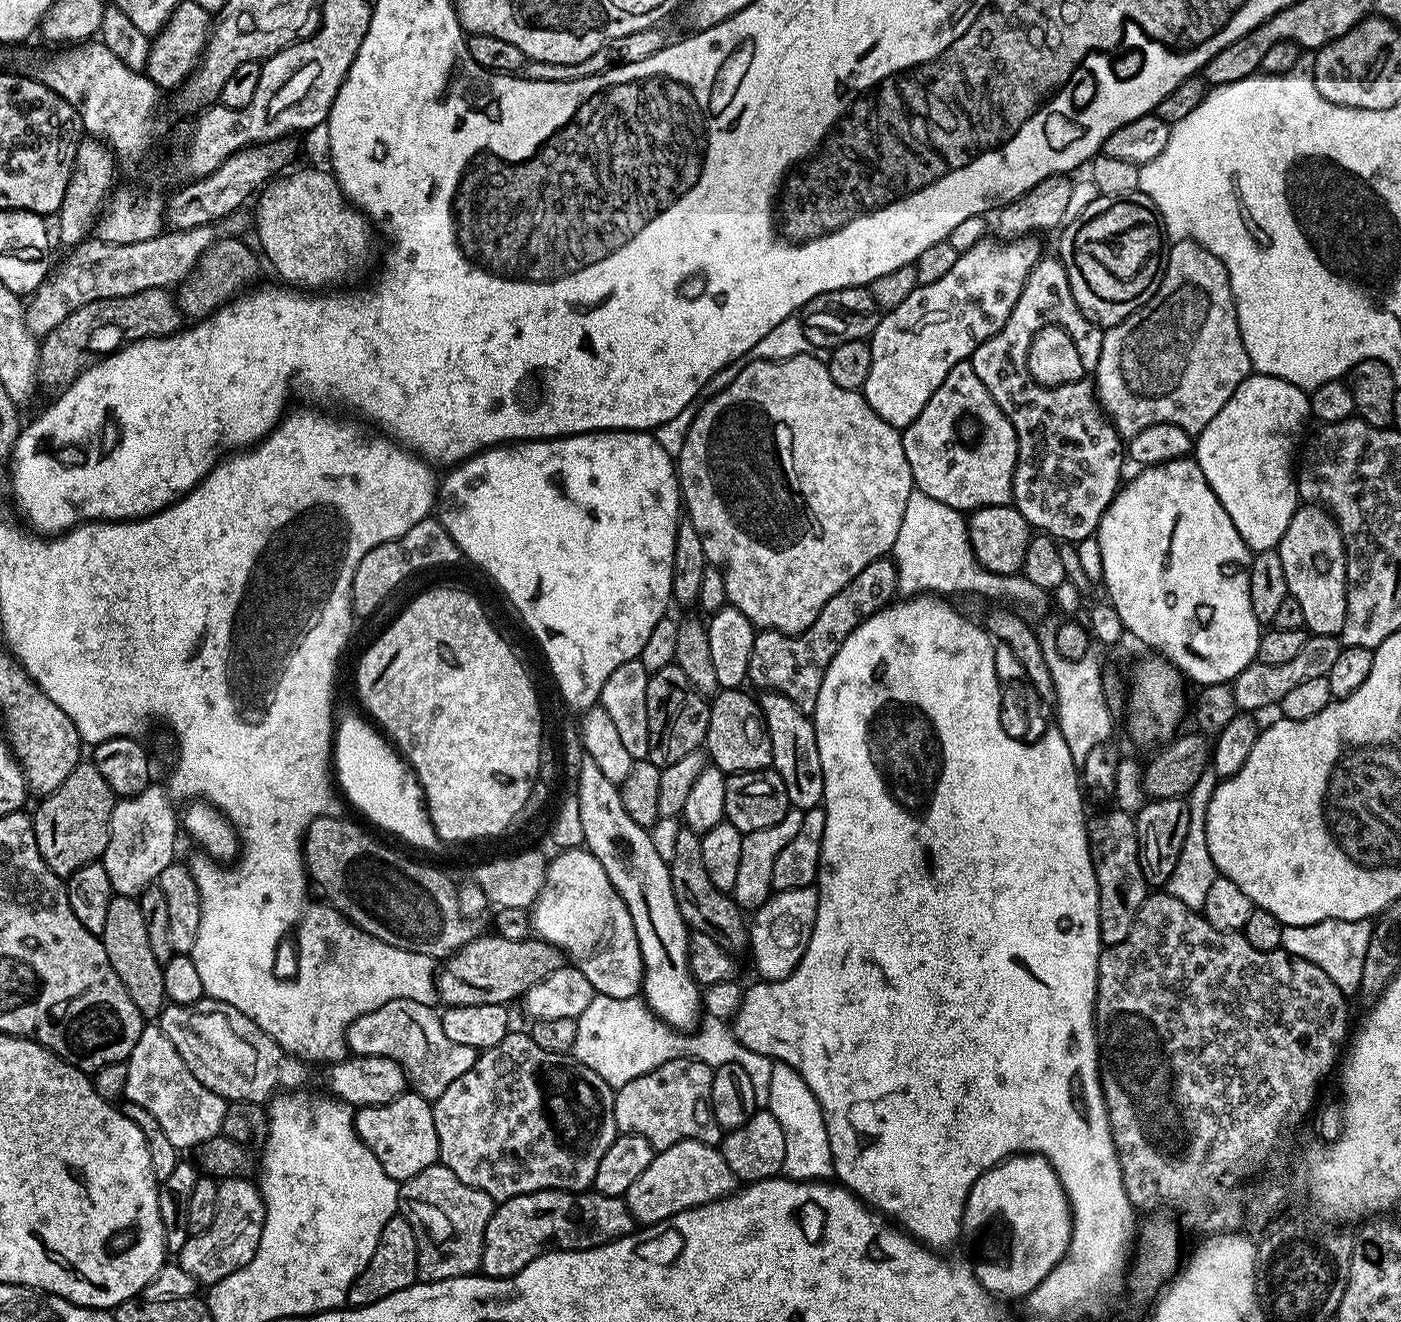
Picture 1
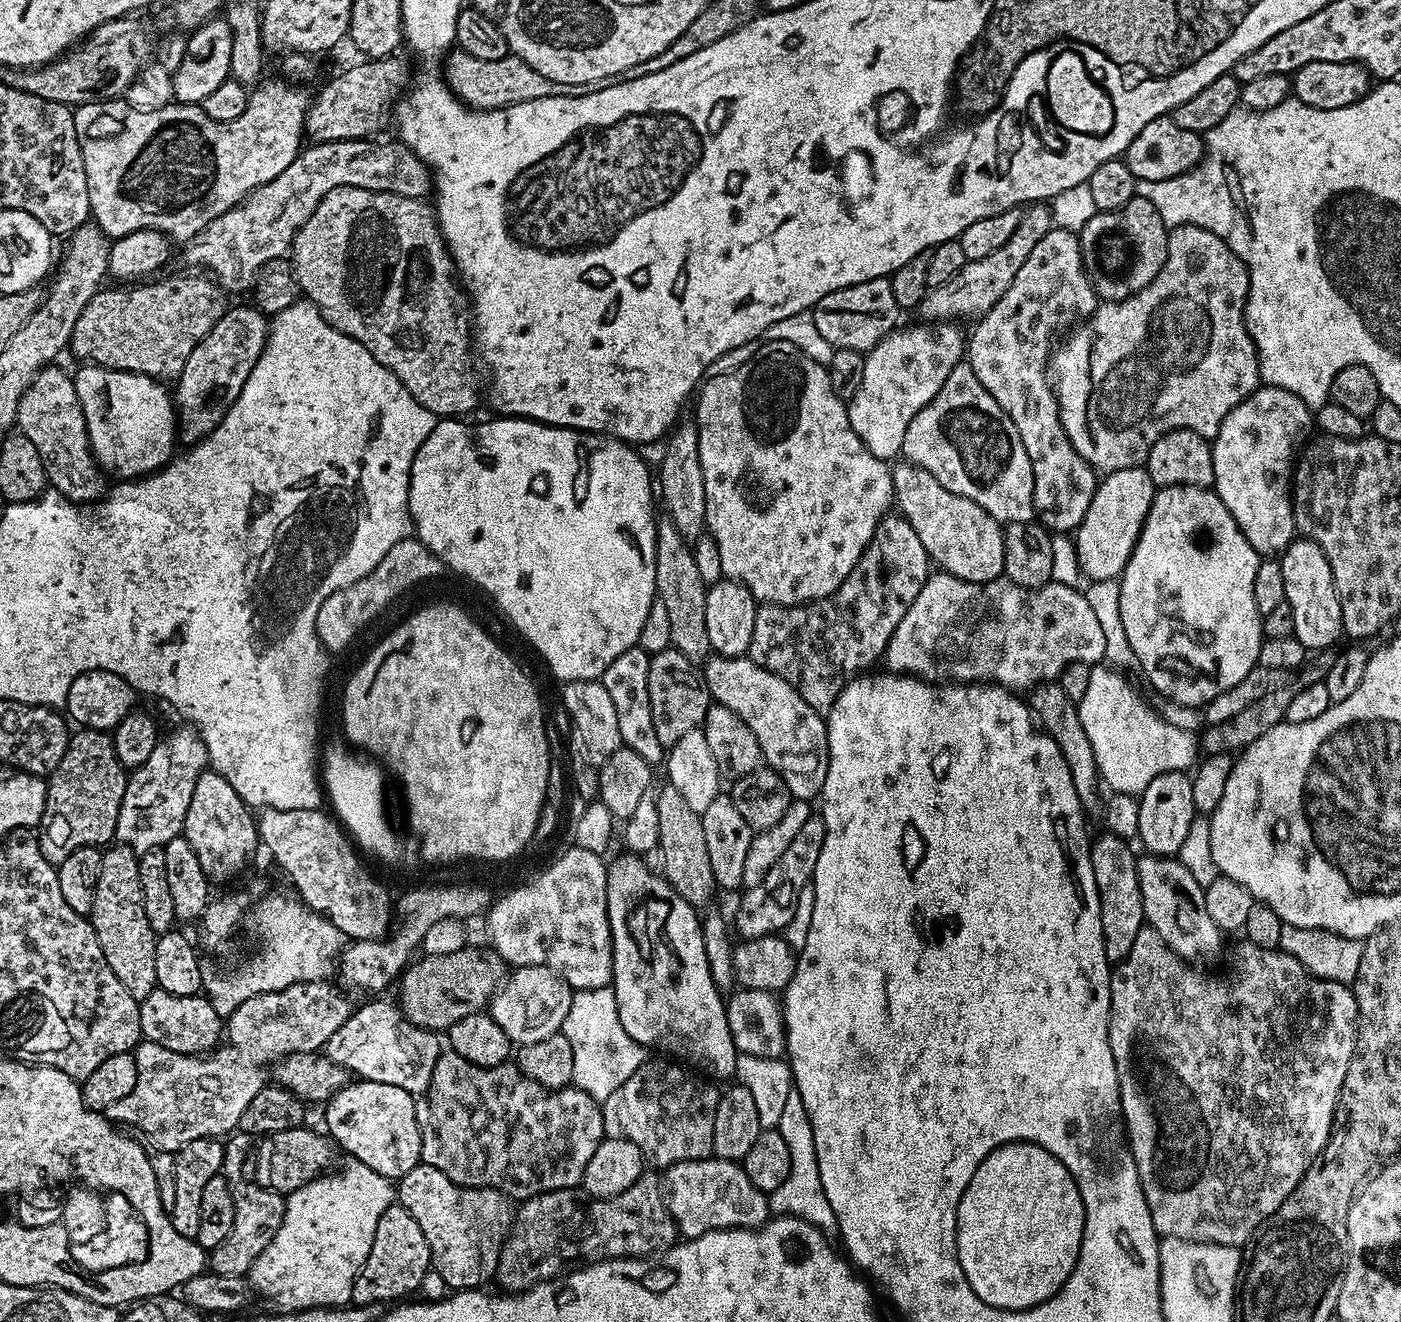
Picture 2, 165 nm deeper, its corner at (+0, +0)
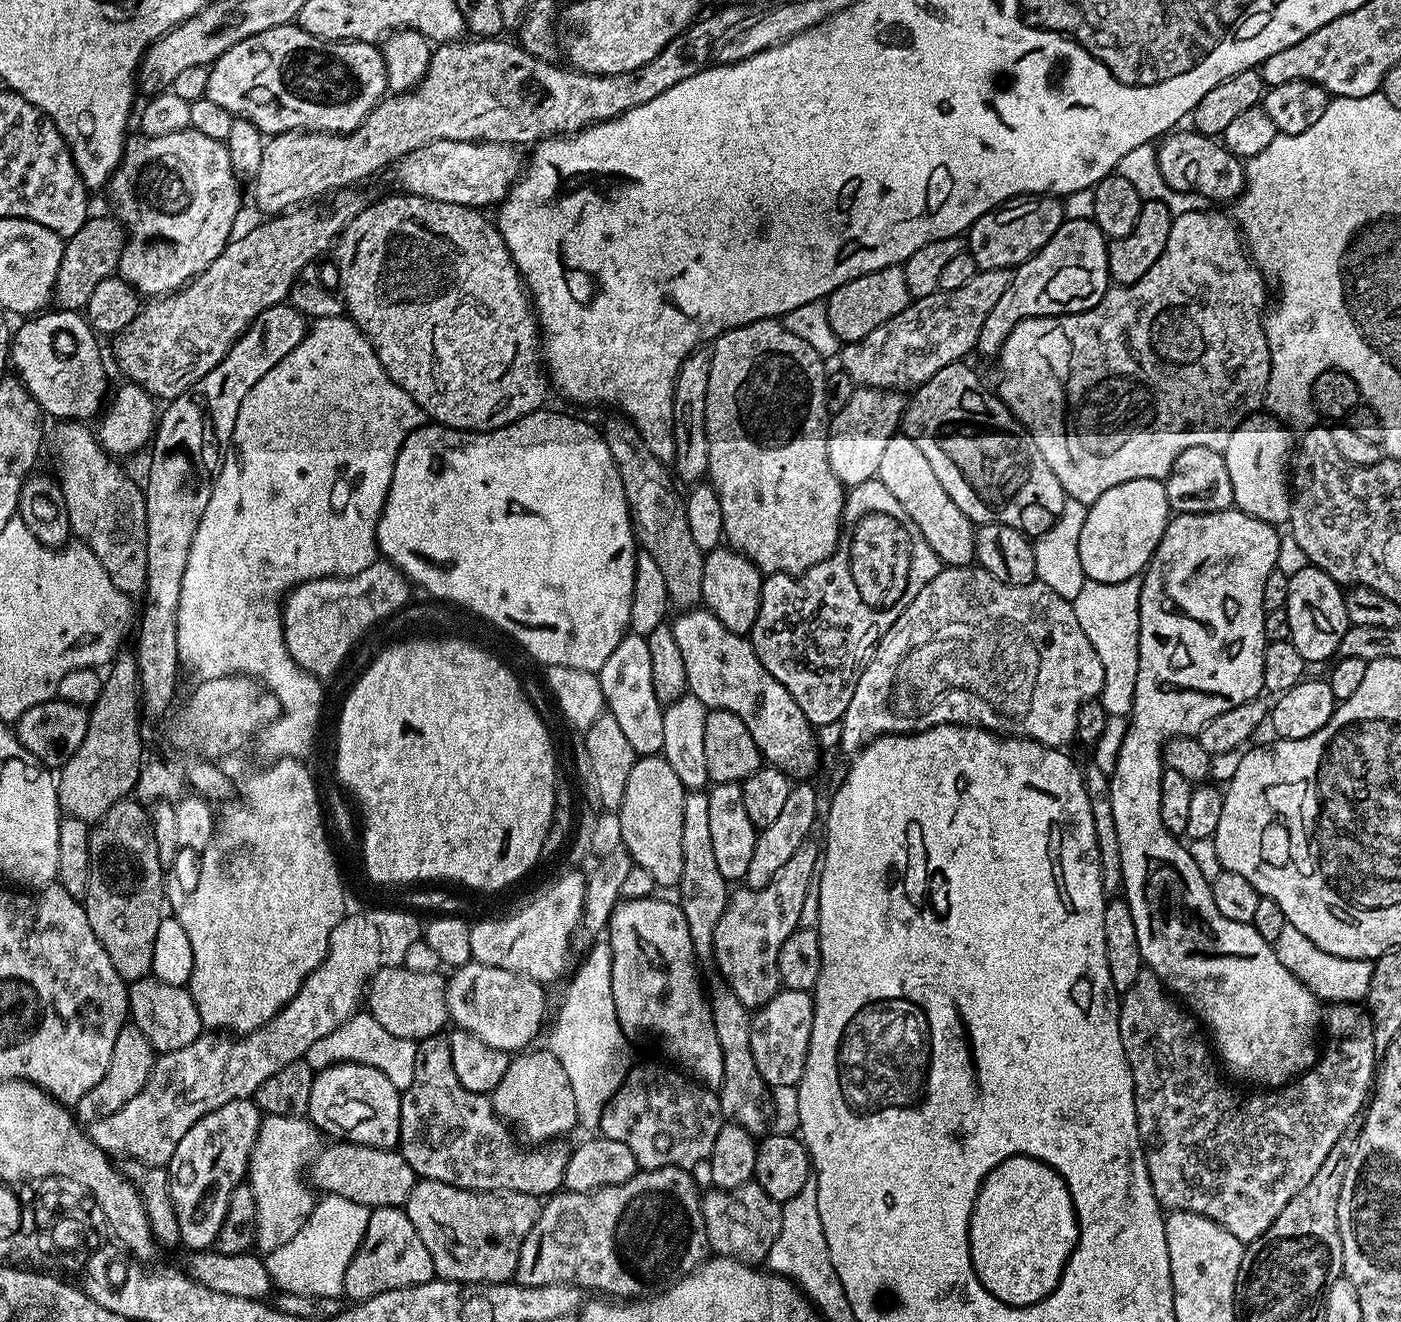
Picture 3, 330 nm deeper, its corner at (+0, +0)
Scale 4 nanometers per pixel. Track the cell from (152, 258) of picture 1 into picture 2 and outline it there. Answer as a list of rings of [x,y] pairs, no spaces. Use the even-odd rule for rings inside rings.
[[[371,139],[363,140],[326,140],[313,143],[312,148],[305,147],[300,155],[270,182],[256,188],[240,204],[226,214],[214,218],[210,226],[203,228],[193,240],[187,241],[184,260],[188,264],[197,264],[197,269],[211,274],[225,293],[244,292],[256,283],[256,276],[261,268],[265,268],[271,260],[279,260],[289,255],[298,230],[314,214],[318,202],[330,194],[330,190],[338,190],[338,186],[354,186],[362,190],[375,192],[393,192],[399,196],[409,196],[419,200],[431,193],[434,188],[434,176],[424,161],[419,160],[408,148],[399,142],[393,144],[372,144]]]

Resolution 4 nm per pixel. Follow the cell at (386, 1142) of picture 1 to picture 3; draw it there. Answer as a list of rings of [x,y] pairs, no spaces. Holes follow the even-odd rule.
[[[331,1064],[328,1068],[319,1069],[314,1078],[314,1090],[310,1090],[310,1106],[308,1107],[307,1119],[311,1120],[325,1137],[335,1138],[340,1142],[350,1144],[365,1144],[371,1148],[390,1148],[395,1149],[400,1143],[400,1098],[401,1089],[394,1086],[394,1082],[390,1082],[390,1078],[386,1078],[386,1074],[382,1074],[382,1070],[374,1070],[374,1066],[362,1066],[361,1064]]]

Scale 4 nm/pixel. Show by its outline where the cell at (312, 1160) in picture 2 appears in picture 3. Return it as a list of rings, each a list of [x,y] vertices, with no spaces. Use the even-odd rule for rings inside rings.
[[[332,1142],[312,1157],[306,1176],[317,1193],[350,1198],[368,1209],[399,1208],[407,1205],[408,1195],[418,1179],[416,1171],[398,1150],[371,1148],[365,1144]]]

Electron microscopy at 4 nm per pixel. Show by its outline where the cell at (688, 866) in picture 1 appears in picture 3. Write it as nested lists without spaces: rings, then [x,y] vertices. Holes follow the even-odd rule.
[[[662,754],[641,756],[637,757],[634,766],[631,767],[630,775],[626,780],[622,806],[617,811],[622,829],[623,849],[632,856],[633,865],[649,874],[654,884],[660,888],[675,889],[680,883],[682,870],[686,866],[684,860],[686,795],[688,795],[687,788]]]

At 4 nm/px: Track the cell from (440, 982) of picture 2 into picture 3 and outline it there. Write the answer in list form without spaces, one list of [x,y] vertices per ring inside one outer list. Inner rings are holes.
[[[403,966],[381,968],[366,989],[366,1008],[382,1030],[390,1030],[390,1034],[398,1038],[417,1042],[425,1040],[428,1036],[437,1035],[443,1029],[440,1027],[450,1020],[445,977],[440,972],[418,974],[418,970]]]

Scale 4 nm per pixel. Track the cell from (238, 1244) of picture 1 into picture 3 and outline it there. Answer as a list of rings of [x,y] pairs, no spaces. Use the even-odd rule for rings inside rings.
[[[265,1115],[261,1119],[258,1138],[248,1159],[246,1177],[247,1184],[254,1190],[254,1202],[258,1205],[255,1247],[261,1248],[261,1253],[267,1254],[278,1250],[278,1246],[286,1246],[286,1242],[290,1242],[290,1238],[294,1238],[294,1234],[298,1234],[310,1218],[317,1197],[306,1179],[306,1169],[321,1147],[320,1129],[305,1117]]]

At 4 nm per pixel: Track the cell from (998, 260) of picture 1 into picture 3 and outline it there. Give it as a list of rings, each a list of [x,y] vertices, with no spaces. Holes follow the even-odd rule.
[[[857,387],[856,393],[842,406],[842,410],[831,417],[828,429],[828,461],[830,470],[838,477],[841,484],[853,486],[873,479],[878,470],[878,462],[882,462],[882,454],[886,450],[886,442],[897,435],[902,424],[906,400],[899,391],[882,388]]]

